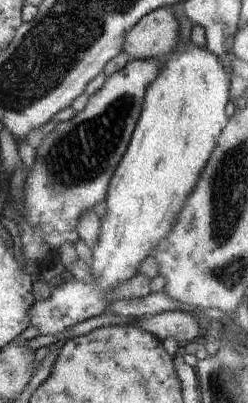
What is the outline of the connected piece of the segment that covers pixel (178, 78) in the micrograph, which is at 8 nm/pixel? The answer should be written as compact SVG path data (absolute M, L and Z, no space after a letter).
M180 41L174 54L164 59L163 67L156 80L151 82L146 89L136 128L126 152L110 179L104 200L106 214L99 218L99 237L91 248L93 256L89 264L93 276L91 281L81 281L66 276L58 286L53 284L49 298L35 300L27 310L29 326L36 328L39 335L62 334L84 320L90 320L94 316L107 312L112 302L107 299L106 294L138 275L142 263L150 256L157 244L169 232L172 232L179 212L196 186L210 155L214 152L220 133L229 121L224 108L230 102L231 77L219 58L216 58L216 55L212 54L206 46L200 48L191 41L187 46Z

